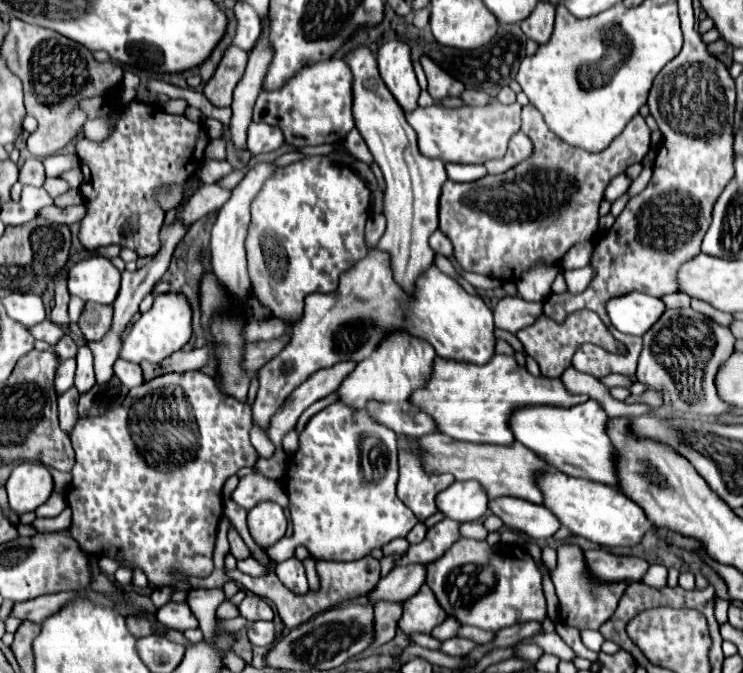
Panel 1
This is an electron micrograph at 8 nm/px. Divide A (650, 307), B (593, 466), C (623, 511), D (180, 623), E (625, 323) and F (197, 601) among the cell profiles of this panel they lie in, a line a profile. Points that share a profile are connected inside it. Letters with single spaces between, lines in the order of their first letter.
A E
B
C
D
F

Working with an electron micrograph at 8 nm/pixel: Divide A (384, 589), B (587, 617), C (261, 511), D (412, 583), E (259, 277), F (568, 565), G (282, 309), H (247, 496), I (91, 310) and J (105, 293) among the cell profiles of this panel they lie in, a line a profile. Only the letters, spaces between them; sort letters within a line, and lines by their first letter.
A D
B F
C
E G
H
I
J

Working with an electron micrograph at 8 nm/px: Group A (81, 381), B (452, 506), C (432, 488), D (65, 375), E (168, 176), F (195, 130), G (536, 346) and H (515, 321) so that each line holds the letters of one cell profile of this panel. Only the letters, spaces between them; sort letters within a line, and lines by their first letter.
A
B
C
D
E F
G
H

